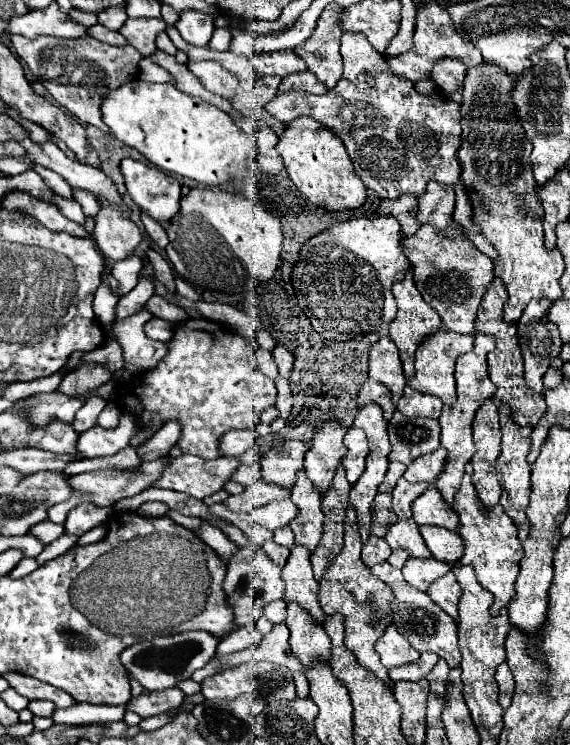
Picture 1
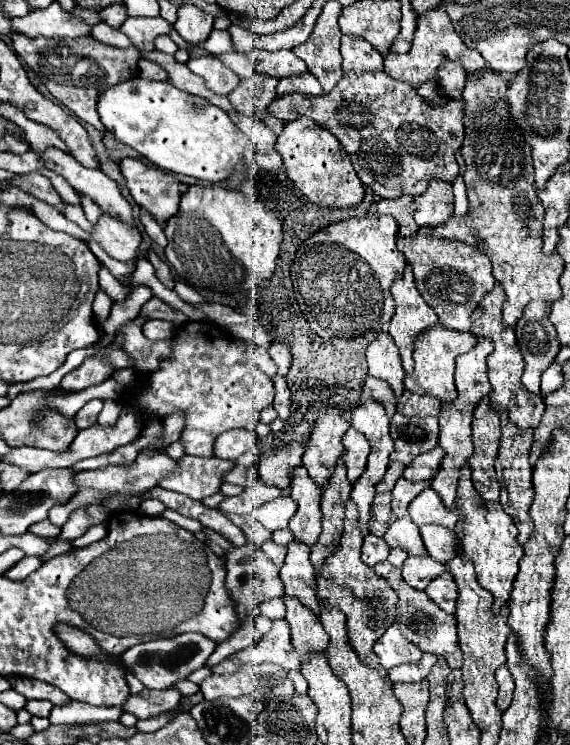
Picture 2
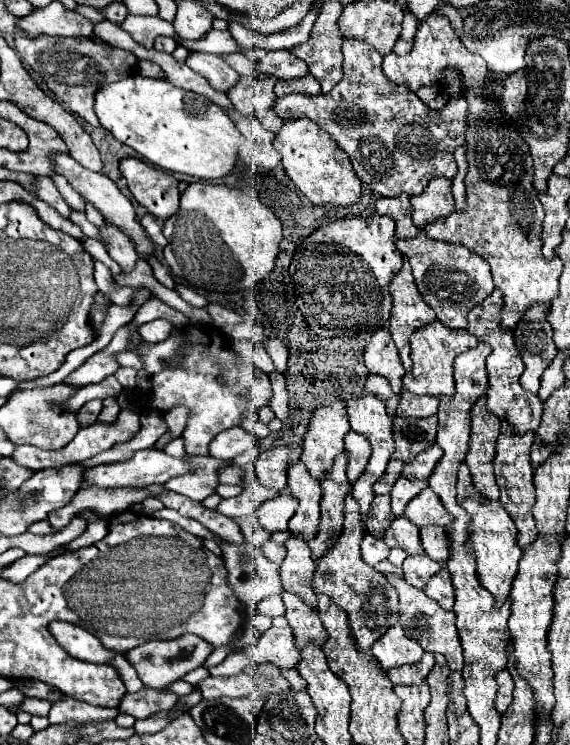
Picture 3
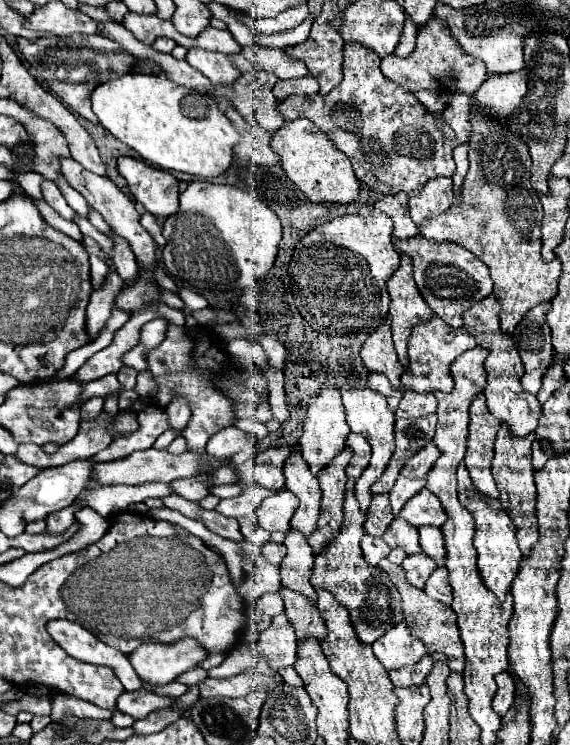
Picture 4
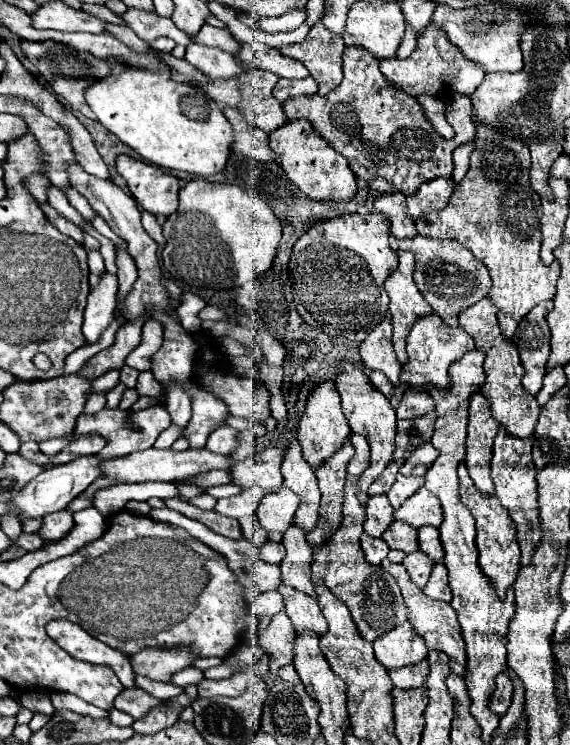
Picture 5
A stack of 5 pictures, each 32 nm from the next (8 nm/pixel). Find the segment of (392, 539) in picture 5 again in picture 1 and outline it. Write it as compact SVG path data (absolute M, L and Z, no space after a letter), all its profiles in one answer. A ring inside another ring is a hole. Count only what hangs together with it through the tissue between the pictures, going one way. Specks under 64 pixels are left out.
M398 520L396 524L392 524L388 528L388 534L384 536L386 542L390 544L392 550L402 548L406 550L410 556L416 558L432 558L430 550L426 548L420 532L418 532L418 524L414 520Z

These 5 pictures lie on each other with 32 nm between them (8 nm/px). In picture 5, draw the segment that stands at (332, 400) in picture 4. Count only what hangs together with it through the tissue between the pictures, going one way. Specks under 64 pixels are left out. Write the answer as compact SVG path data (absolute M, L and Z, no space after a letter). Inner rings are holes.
M324 380L322 384L318 384L314 388L314 392L310 392L306 412L304 412L302 420L300 420L298 442L302 446L302 454L304 454L306 462L316 470L320 464L324 464L342 446L342 442L348 436L350 436L350 428L348 428L348 422L346 422L346 418L342 414L338 390L336 390L336 386L332 382Z

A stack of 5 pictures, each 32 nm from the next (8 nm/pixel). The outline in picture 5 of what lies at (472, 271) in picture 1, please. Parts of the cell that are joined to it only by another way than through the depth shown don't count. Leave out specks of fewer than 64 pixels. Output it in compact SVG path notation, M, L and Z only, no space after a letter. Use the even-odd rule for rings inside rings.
M418 234L414 238L396 240L396 248L414 254L414 282L434 314L438 314L448 326L458 326L460 312L488 296L492 288L486 266L456 240L430 240Z

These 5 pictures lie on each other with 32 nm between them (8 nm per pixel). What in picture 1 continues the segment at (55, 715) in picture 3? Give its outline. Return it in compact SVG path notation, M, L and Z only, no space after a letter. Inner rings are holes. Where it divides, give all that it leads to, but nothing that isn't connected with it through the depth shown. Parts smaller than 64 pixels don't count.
M74 704L68 708L59 709L52 715L55 724L83 725L96 722L122 720L126 706L92 706L92 704Z

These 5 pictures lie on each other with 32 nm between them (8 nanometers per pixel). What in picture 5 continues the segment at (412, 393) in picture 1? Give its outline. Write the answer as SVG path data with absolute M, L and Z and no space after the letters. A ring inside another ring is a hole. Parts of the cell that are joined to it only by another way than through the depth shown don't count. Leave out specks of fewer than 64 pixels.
M408 388L402 396L402 402L400 402L398 410L396 410L396 416L406 418L406 420L408 418L420 418L420 416L432 412L434 406L436 404L434 404L434 398L430 394L414 392L412 388Z

